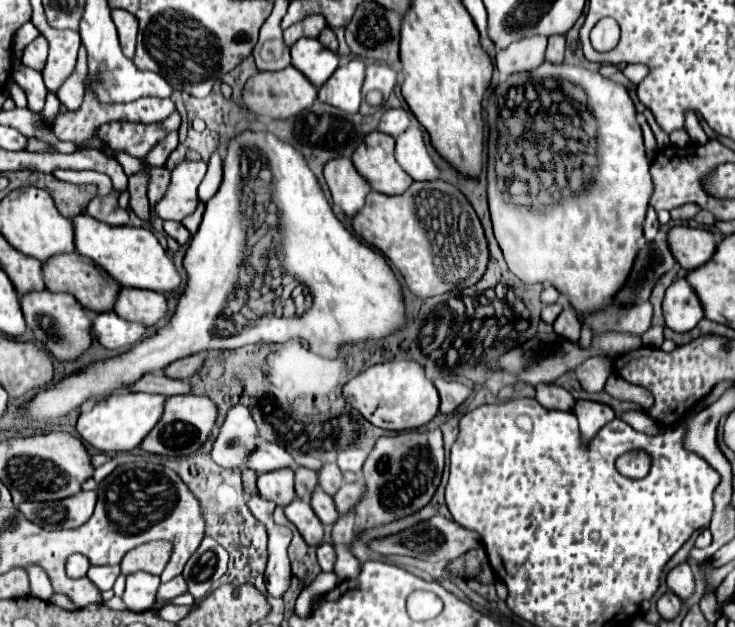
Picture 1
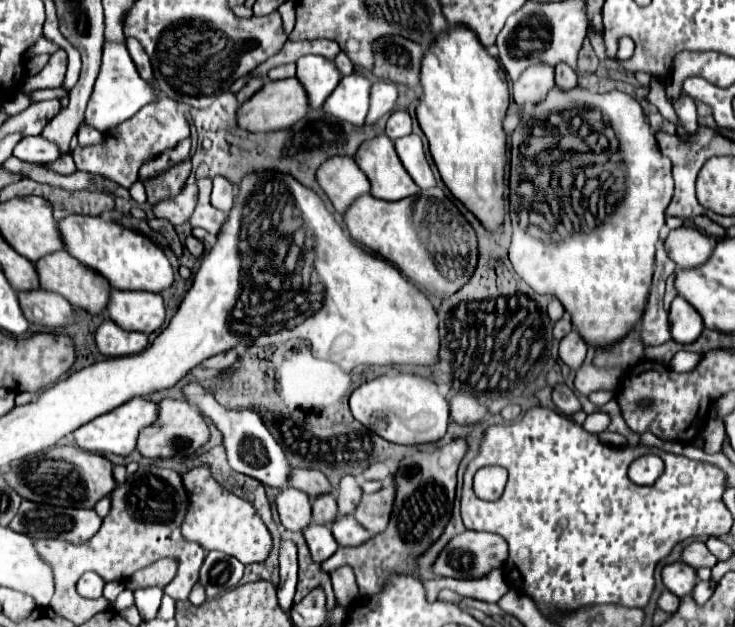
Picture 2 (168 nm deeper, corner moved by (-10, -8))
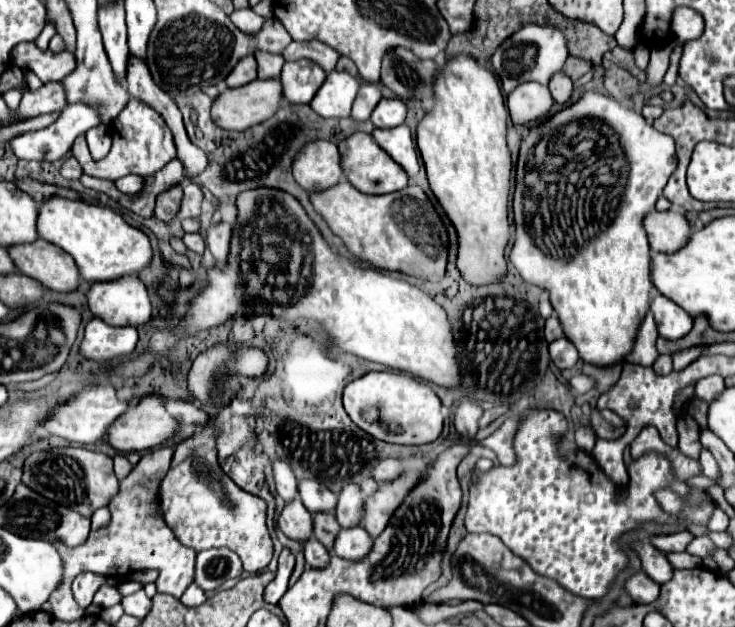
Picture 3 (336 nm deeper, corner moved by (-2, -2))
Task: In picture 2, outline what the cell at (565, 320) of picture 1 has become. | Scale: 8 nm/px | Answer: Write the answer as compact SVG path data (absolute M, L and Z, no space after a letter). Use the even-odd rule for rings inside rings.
M569 332L561 344L559 344L559 358L573 370L577 370L587 354L587 344L583 342L583 338L579 336L579 332Z

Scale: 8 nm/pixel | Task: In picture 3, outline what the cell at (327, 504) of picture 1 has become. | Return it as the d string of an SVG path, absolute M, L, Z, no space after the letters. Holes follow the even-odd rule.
M355 526L355 528L343 528L333 544L333 552L341 558L347 560L359 560L371 550L373 538L367 534L365 528Z

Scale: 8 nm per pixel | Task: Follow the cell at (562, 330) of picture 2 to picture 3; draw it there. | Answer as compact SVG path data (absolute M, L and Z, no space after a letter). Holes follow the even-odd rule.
M553 314L551 318L547 318L545 338L547 338L547 342L553 342L553 340L557 340L557 338L561 338L561 336L563 336L563 328L561 328L561 324L559 324L559 318Z

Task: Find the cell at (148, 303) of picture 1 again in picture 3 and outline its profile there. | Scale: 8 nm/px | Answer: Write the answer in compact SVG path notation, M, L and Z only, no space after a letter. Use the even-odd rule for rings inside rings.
M137 276L119 278L115 282L95 282L87 292L87 300L89 300L89 310L111 326L141 326L149 322L153 314L147 288Z

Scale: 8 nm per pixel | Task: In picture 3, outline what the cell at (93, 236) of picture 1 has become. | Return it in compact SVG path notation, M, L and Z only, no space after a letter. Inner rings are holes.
M53 196L39 210L37 230L43 240L71 254L81 272L81 278L91 284L109 282L123 276L137 276L153 262L149 238L141 230L129 226L111 208L101 208L95 204Z

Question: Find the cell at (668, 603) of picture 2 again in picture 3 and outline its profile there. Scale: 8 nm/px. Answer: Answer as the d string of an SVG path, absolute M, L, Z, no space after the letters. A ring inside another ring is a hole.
M639 572L639 574L631 576L627 580L625 588L637 604L655 602L655 598L659 598L659 590L661 590L661 586L657 582L653 582L645 572Z

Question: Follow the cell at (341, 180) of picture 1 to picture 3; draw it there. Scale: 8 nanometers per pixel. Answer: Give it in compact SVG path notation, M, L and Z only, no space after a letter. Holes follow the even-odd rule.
M327 140L309 142L293 162L293 176L307 192L323 192L345 176L337 144Z

